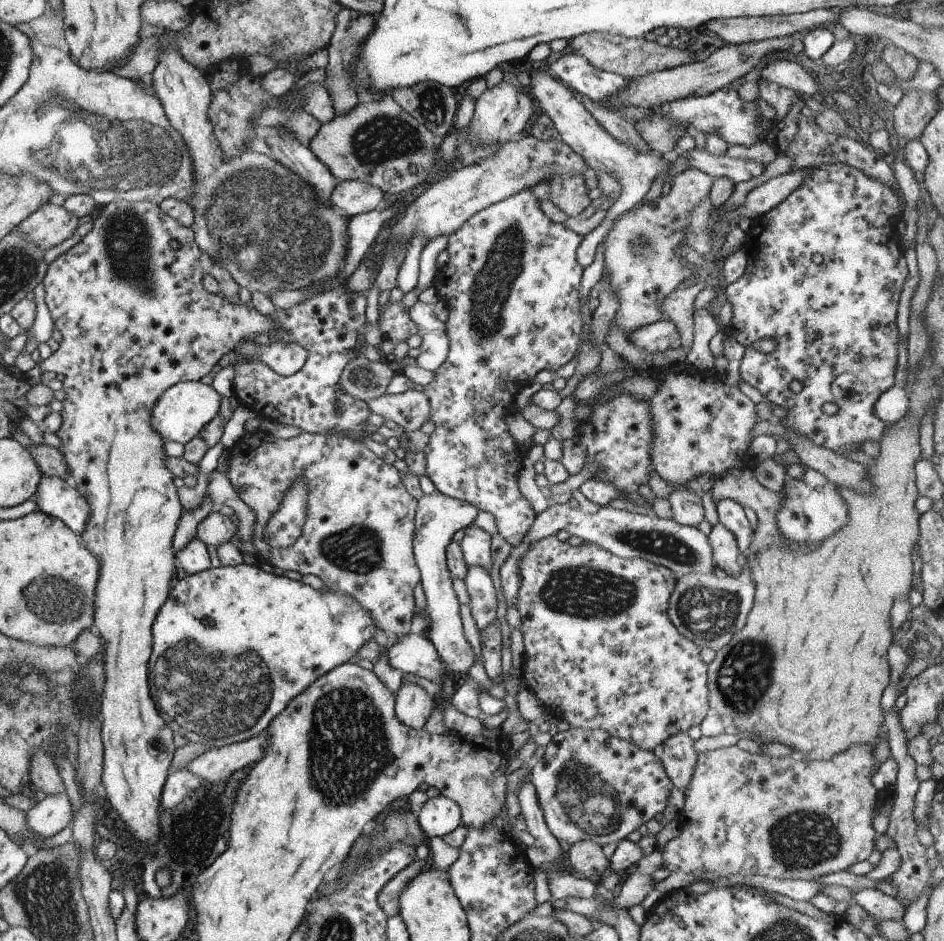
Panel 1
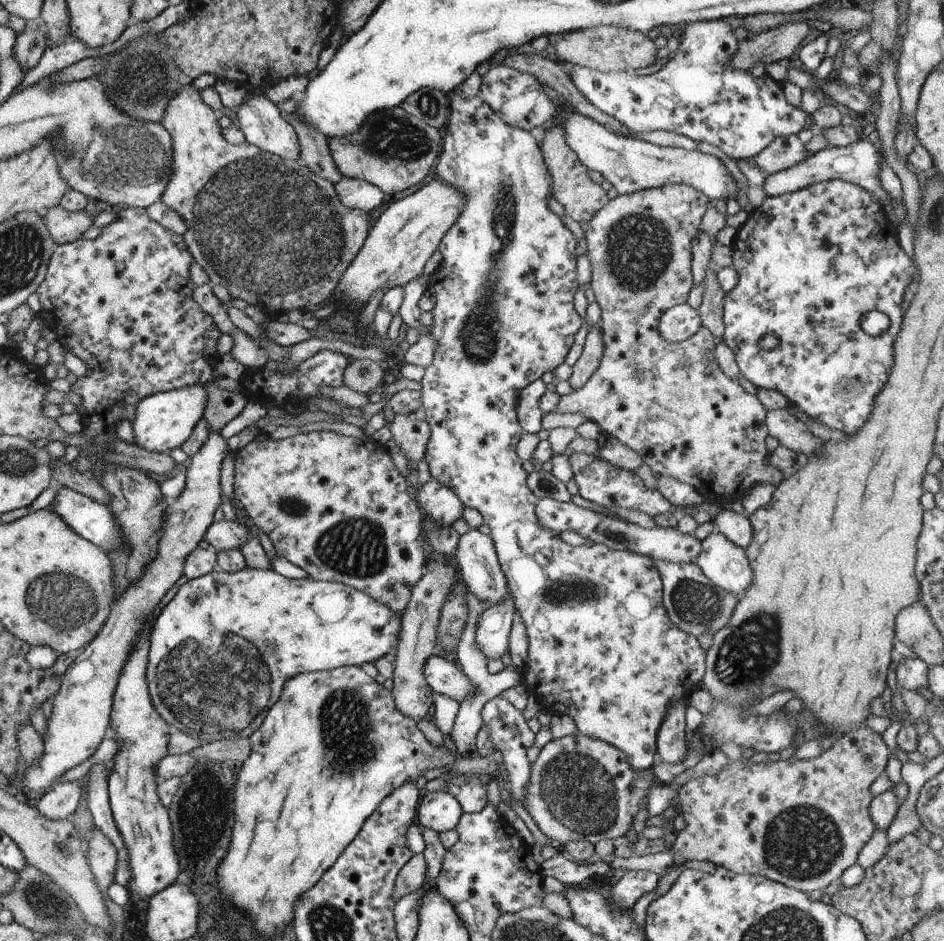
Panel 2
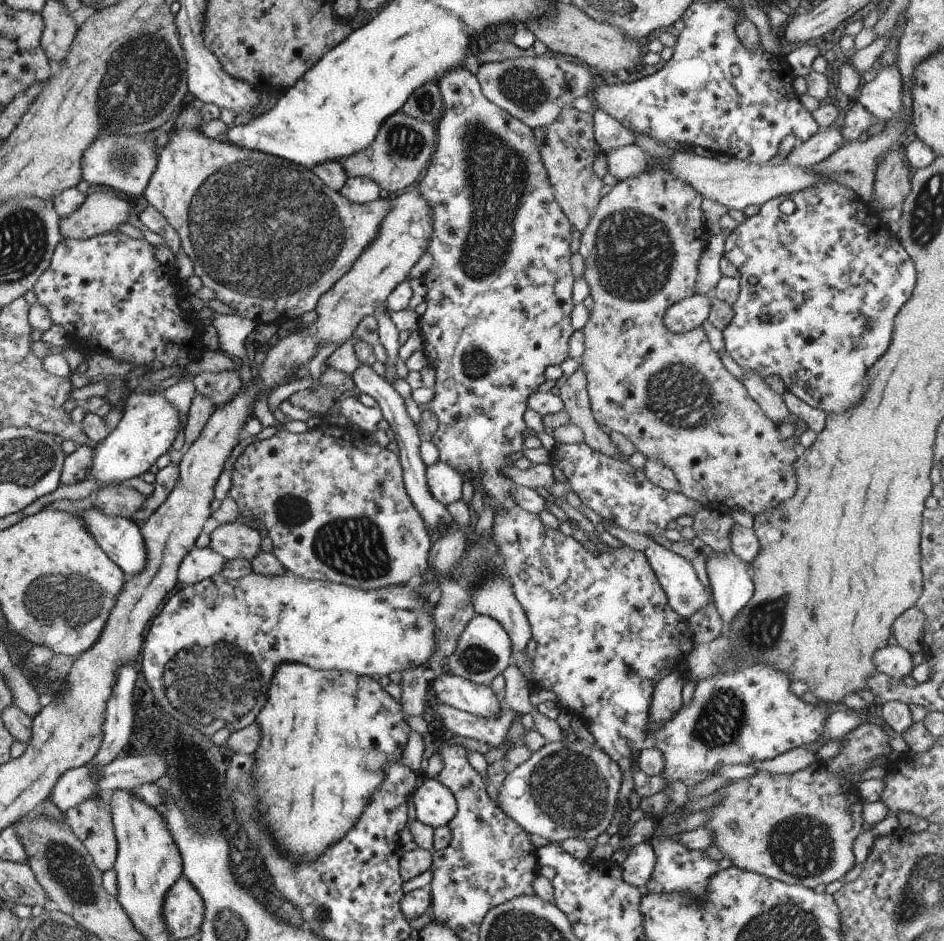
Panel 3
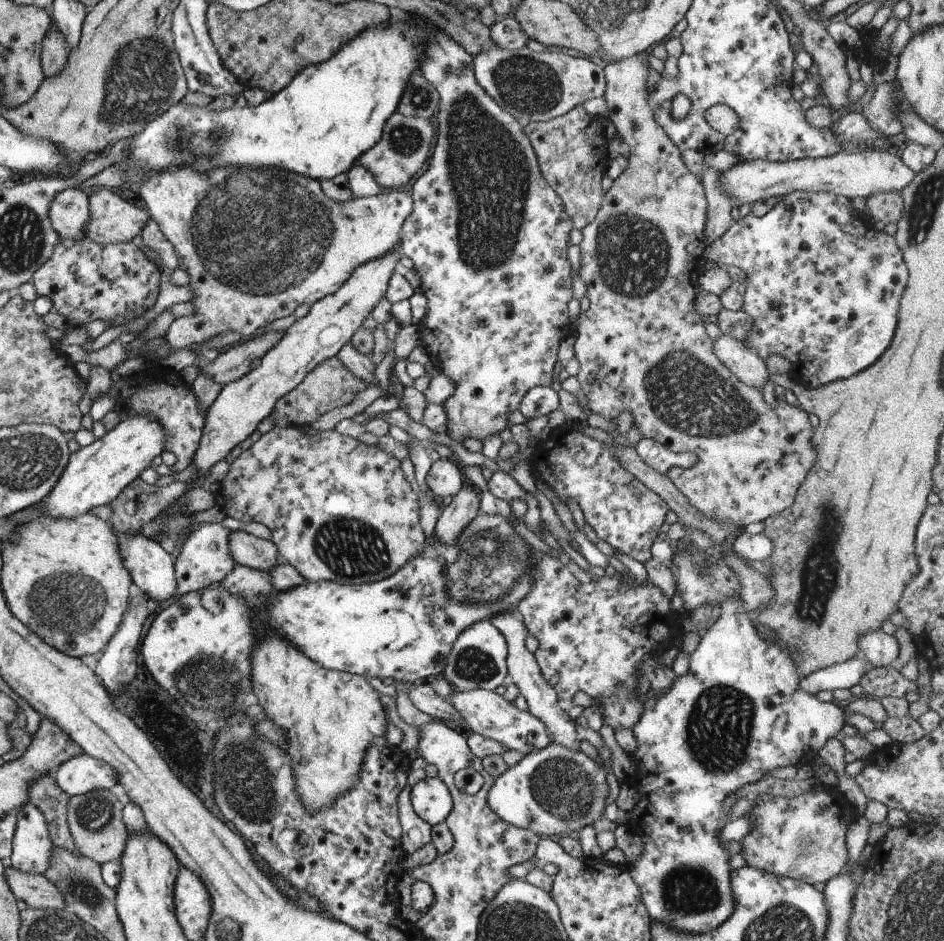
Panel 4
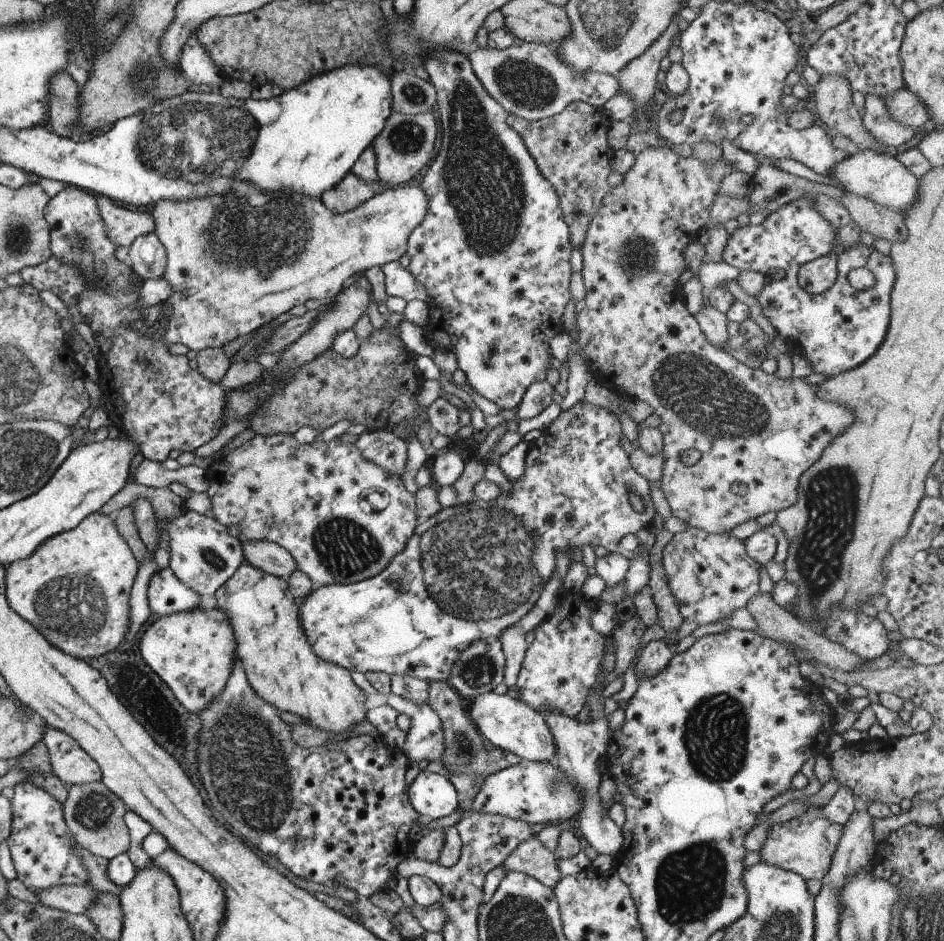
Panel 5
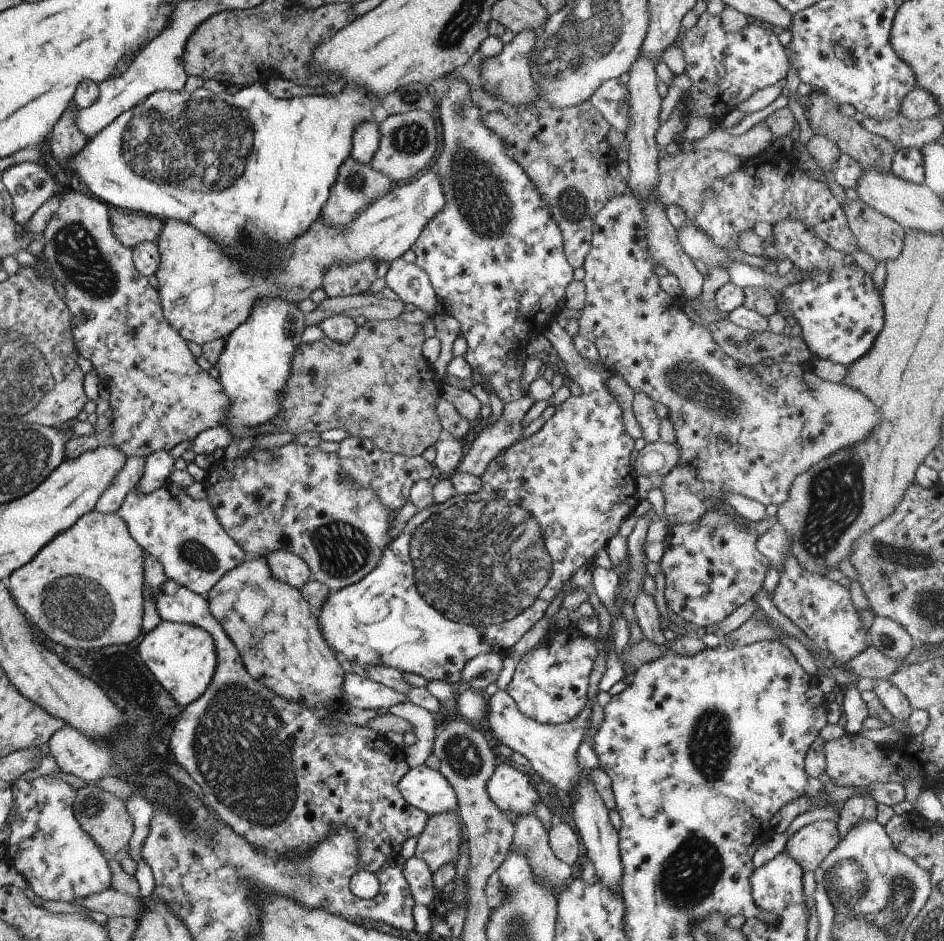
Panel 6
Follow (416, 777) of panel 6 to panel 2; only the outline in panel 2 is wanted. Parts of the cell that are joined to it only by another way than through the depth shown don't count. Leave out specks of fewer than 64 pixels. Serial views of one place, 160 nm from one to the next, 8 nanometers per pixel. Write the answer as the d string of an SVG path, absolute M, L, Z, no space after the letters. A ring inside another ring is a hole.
M447 791L425 792L416 806L415 823L437 834L455 828L462 810L459 803Z

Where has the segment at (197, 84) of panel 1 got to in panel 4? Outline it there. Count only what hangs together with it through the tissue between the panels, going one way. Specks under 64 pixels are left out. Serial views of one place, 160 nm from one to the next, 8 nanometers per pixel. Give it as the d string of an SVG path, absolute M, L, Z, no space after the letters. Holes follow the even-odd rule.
M169 165L161 169L158 173L151 173L138 187L137 196L143 200L148 216L151 217L163 233L163 236L170 242L178 256L178 266L185 270L189 276L188 285L194 292L194 297L190 300L195 306L195 313L175 319L167 327L163 338L173 349L181 347L193 348L197 344L203 344L212 336L222 332L233 331L241 338L254 336L255 330L273 322L276 318L289 316L299 304L311 306L324 296L333 294L346 280L357 266L373 260L379 255L385 254L391 249L395 249L400 243L400 228L405 217L412 211L412 198L407 196L407 190L398 192L381 190L376 195L370 197L353 197L347 201L338 203L327 198L320 189L318 180L278 169L277 167L240 167L227 165L217 169L209 169L206 173L198 173L189 165Z

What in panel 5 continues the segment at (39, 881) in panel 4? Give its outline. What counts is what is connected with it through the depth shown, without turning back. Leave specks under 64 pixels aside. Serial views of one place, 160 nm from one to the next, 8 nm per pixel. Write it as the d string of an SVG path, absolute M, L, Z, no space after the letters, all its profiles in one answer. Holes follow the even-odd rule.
M89 885L53 886L37 892L38 904L60 912L84 914L95 900L95 890Z

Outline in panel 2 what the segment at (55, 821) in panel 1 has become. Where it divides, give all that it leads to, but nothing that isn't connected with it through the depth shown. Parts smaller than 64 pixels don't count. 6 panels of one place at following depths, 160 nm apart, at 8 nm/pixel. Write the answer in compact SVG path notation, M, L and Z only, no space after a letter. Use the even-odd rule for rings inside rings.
M79 780L55 784L36 802L38 813L52 821L62 821L78 807L81 791Z

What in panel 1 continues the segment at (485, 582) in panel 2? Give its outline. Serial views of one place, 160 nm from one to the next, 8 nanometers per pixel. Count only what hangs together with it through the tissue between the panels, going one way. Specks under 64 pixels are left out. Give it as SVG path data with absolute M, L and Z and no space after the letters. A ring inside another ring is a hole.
M474 524L465 528L463 538L458 545L466 566L480 566L489 571L491 566L489 539L490 535Z

